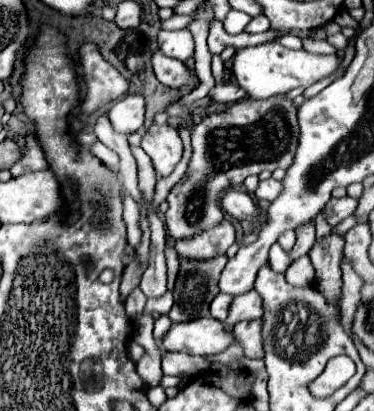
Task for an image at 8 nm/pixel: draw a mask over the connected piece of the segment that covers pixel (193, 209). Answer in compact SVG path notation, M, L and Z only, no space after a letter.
M273 96L263 102L247 98L225 112L209 114L195 124L191 130L193 158L189 162L189 170L167 196L169 210L165 212L165 224L169 236L173 240L185 240L221 224L221 192L237 188L251 174L289 168L297 150L297 138L297 108L285 96Z

